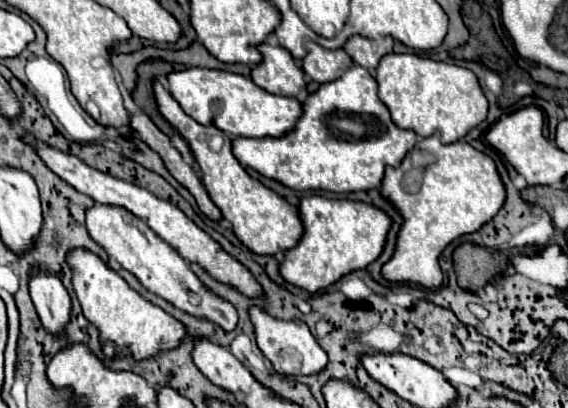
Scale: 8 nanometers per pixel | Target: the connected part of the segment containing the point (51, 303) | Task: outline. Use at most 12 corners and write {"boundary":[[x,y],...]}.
{"boundary":[[30,278],[44,330],[62,338],[72,304],[60,278]]}

